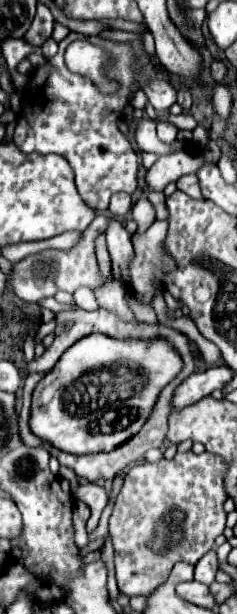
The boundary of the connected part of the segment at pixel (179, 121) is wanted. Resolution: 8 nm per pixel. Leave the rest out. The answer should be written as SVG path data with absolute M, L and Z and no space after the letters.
M164 114L162 118L160 118L160 122L168 122L168 124L172 124L172 126L176 126L176 128L180 128L180 130L194 130L196 126L198 126L198 122L190 116L190 114L178 114L178 116L174 116L174 114Z

